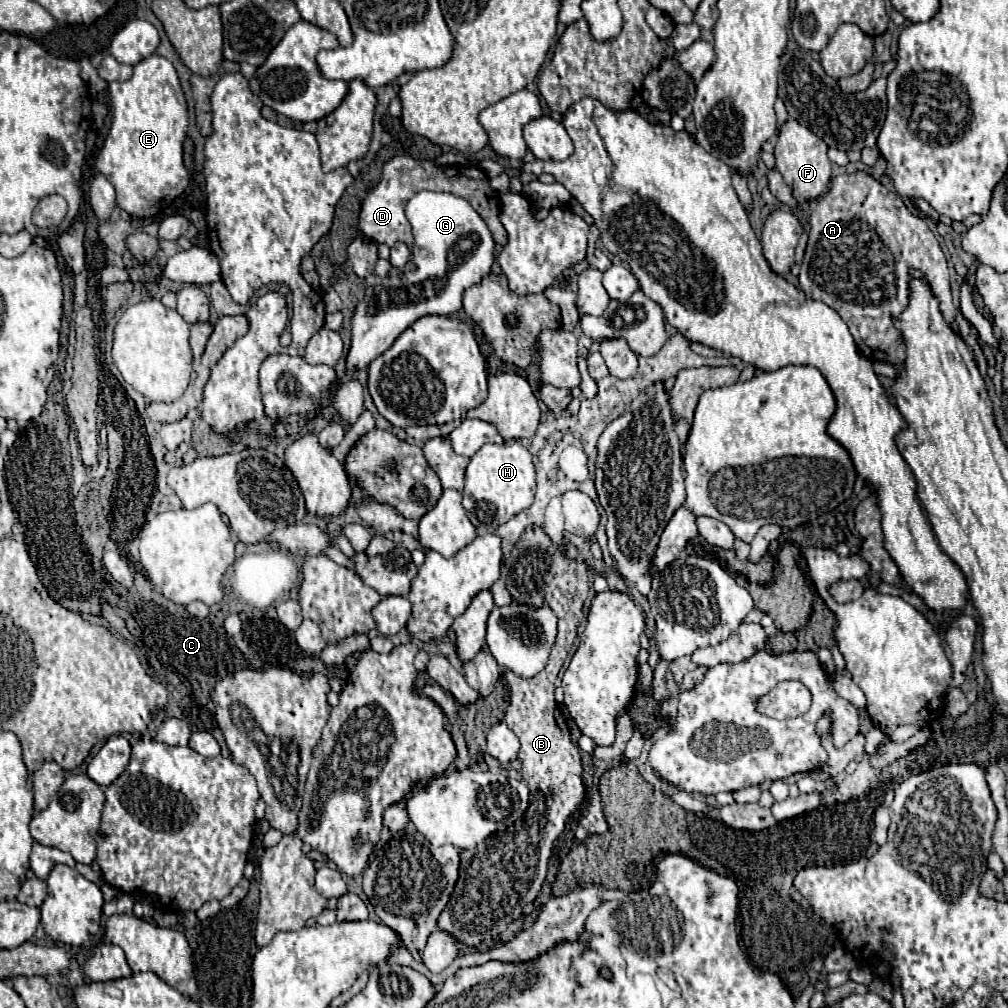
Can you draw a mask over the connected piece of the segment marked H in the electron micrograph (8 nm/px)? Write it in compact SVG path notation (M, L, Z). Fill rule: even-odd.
M519 439L505 441L503 445L483 445L467 465L463 507L469 521L475 525L477 535L495 533L495 529L507 523L511 517L521 513L533 503L535 495L535 467L531 453Z

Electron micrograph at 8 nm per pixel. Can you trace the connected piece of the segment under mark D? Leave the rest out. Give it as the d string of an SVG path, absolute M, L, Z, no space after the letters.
M393 157L385 163L381 181L377 183L375 189L371 189L371 193L365 197L365 201L361 205L359 229L363 231L363 235L375 243L385 243L389 247L393 247L397 241L403 241L405 245L409 245L409 249L413 249L413 233L411 233L411 225L405 217L405 203L415 193L419 193L423 189L443 191L443 193L453 193L457 197L465 197L469 201L469 205L487 223L489 231L493 233L493 241L501 247L505 245L507 233L505 233L503 225L499 223L499 197L489 187L489 179L481 169L477 169L473 165L467 165L465 169L463 167L439 167L433 161L417 161L411 157Z

